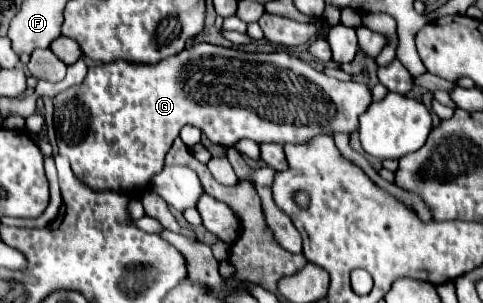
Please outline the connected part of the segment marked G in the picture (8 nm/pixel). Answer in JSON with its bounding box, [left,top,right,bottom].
[53,44,371,196]

